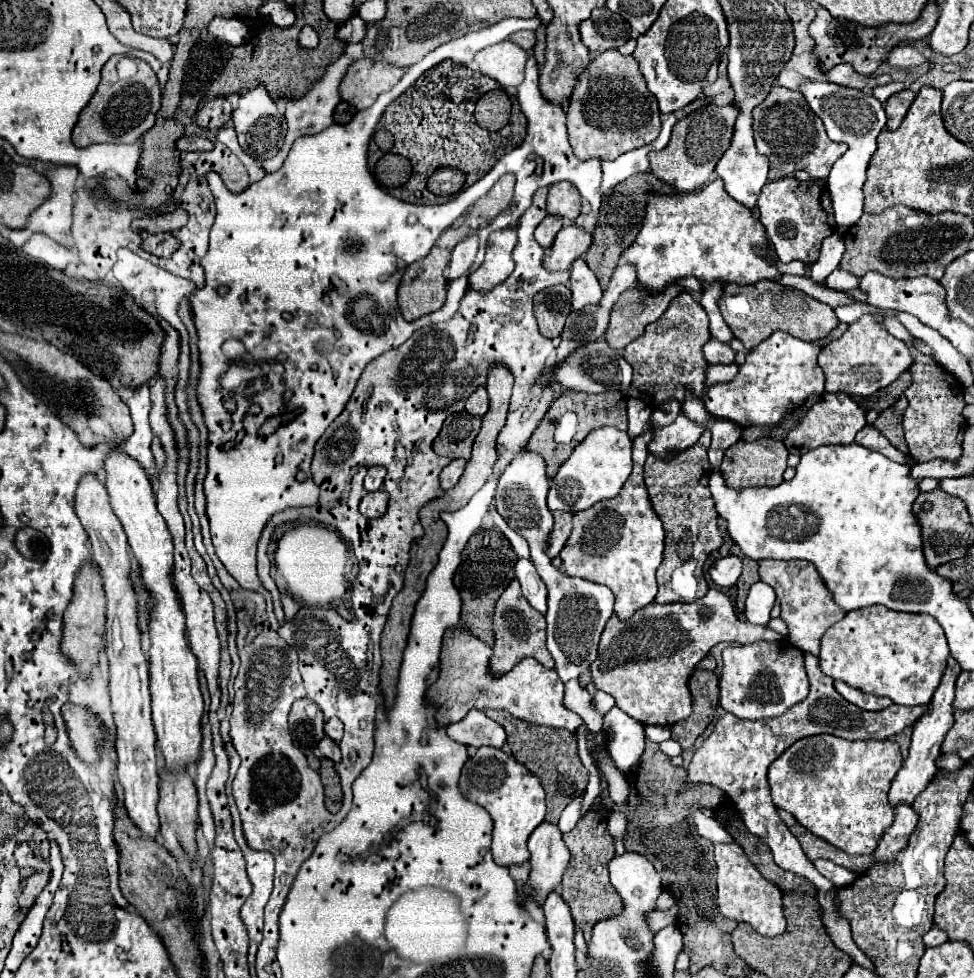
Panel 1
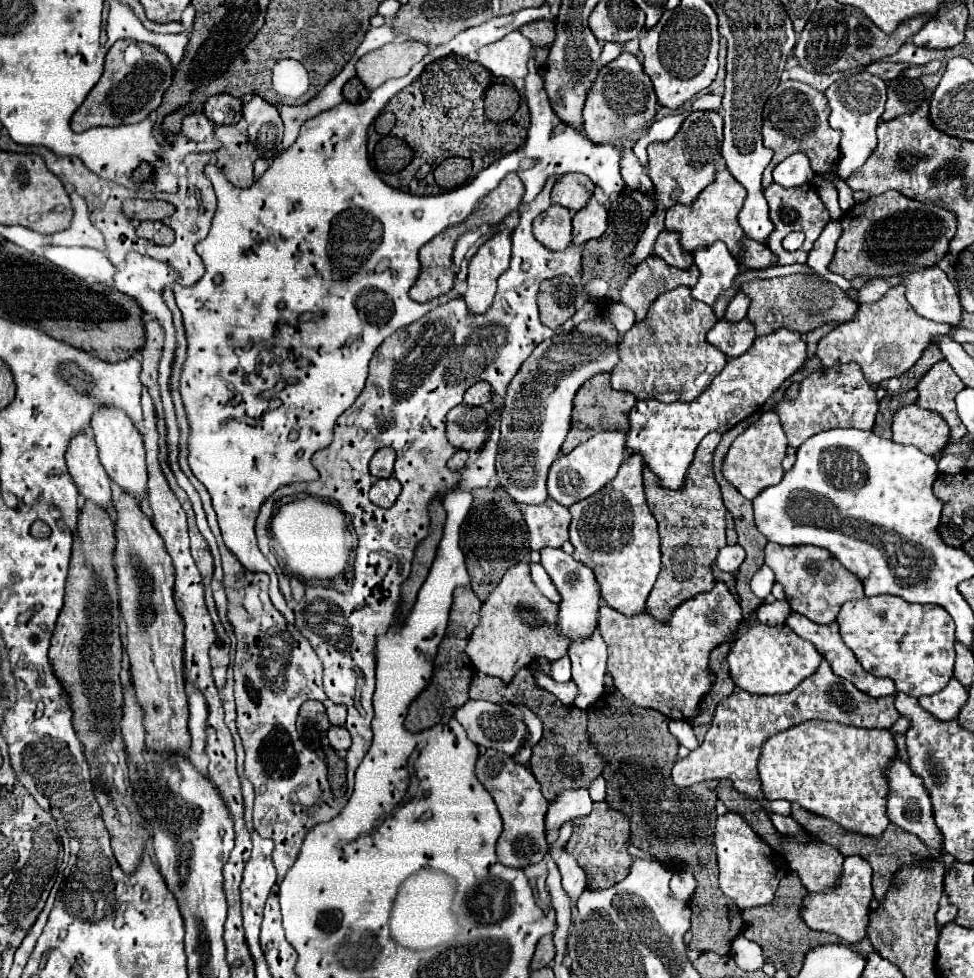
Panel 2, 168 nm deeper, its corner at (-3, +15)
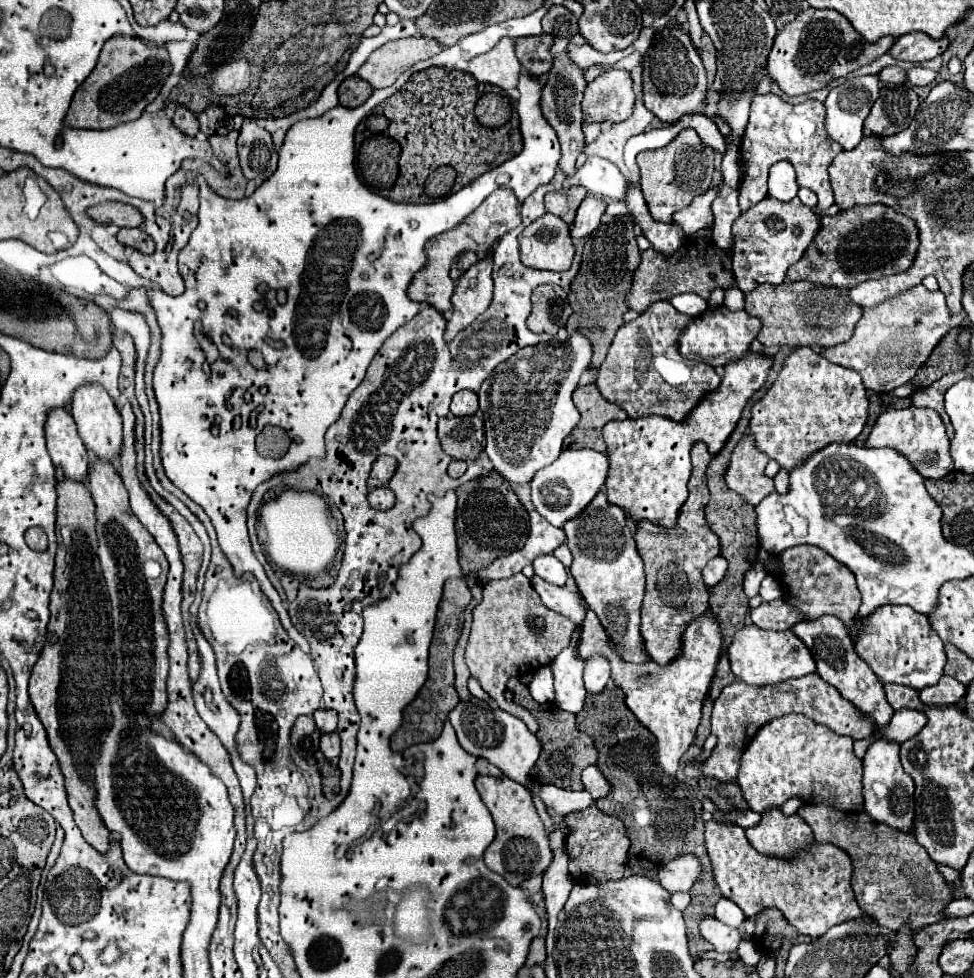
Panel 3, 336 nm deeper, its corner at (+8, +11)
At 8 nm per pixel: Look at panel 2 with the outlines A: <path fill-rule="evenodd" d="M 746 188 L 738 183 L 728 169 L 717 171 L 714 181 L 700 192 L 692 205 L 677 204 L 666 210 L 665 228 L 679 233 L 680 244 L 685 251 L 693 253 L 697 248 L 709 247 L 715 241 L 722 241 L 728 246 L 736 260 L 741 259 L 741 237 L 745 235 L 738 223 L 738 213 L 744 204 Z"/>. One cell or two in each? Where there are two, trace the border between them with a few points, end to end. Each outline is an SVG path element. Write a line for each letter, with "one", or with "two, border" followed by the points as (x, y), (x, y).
A: one

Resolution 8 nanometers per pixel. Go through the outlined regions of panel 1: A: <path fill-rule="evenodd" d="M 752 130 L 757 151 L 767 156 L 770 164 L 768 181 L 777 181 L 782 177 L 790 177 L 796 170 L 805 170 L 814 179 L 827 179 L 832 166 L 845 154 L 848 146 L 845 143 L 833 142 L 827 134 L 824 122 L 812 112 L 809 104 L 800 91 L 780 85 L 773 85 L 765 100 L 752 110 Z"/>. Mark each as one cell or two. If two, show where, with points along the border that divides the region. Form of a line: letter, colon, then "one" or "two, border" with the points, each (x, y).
A: one

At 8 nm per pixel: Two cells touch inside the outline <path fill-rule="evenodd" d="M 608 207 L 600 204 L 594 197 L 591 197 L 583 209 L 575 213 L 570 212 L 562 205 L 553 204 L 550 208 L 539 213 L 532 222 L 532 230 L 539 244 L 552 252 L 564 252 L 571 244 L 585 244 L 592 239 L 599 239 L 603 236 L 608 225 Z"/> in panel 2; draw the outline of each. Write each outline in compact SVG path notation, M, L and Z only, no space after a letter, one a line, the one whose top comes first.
M591 197L583 209L573 214L572 244L585 244L603 236L608 225L608 207Z
M556 204L539 213L532 222L534 237L539 244L552 252L564 252L571 246L573 214L566 207Z

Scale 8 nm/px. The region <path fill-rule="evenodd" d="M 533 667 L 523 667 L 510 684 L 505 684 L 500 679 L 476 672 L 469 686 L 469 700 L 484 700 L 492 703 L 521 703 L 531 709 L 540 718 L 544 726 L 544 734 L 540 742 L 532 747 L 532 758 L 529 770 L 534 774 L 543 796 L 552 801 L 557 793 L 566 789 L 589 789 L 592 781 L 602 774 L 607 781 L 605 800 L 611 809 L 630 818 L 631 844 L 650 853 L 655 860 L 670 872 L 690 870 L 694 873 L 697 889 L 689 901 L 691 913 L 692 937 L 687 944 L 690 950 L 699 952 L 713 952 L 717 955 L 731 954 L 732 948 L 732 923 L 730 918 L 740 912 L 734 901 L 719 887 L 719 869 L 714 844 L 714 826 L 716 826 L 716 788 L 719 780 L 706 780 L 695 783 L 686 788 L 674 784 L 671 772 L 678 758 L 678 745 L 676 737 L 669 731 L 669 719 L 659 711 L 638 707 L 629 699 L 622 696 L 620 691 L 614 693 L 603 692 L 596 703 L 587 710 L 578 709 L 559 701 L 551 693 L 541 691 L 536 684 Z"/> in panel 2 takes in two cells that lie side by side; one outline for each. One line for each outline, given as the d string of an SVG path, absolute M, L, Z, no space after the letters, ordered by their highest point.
M531 666L523 667L510 684L505 684L494 676L476 672L469 686L469 700L512 705L521 703L540 718L544 734L540 742L532 747L532 758L528 768L540 784L543 796L552 801L557 793L566 789L589 789L592 781L602 774L605 762L587 731L587 710L562 703L551 693L538 689L535 671Z
M618 690L614 693L603 692L596 703L587 709L587 731L604 758L602 777L607 781L606 803L611 805L611 809L620 811L630 818L631 844L650 853L670 872L690 870L694 873L697 889L687 901L692 910L692 937L687 944L688 948L699 952L713 952L721 956L731 954L733 941L730 918L740 910L719 887L719 869L713 836L717 820L716 788L719 780L701 781L686 788L675 785L671 772L678 758L679 742L669 731L669 719L659 711L638 707L623 697Z

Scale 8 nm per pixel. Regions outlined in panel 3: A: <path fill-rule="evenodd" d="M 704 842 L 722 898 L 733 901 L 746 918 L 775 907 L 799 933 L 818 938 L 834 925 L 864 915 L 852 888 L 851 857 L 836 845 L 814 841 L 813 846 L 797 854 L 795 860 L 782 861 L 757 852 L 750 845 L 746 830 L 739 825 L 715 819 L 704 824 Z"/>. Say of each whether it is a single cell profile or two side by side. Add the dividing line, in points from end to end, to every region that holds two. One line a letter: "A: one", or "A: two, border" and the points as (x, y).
A: one

